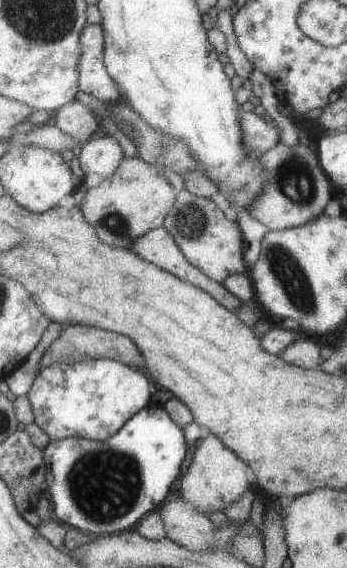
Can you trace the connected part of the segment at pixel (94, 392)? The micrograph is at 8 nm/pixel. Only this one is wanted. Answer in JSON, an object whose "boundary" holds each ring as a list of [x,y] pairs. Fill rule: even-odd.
{"boundary":[[[90,359],[75,363],[53,363],[40,371],[34,380],[34,386],[26,396],[32,403],[35,423],[50,435],[52,441],[76,437],[102,442],[116,435],[116,432],[120,431],[132,416],[137,415],[142,408],[150,404],[152,382],[138,368],[113,360]]]}

